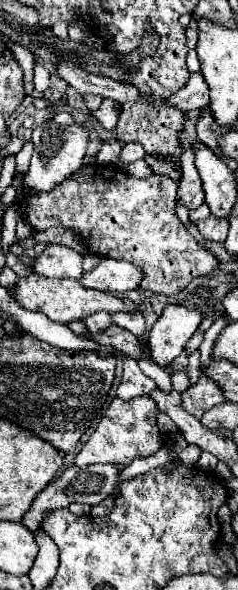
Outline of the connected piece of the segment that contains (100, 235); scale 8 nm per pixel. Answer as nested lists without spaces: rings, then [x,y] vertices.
[[[84,165],[70,179],[64,179],[62,185],[54,187],[54,191],[42,191],[42,195],[34,195],[32,191],[22,191],[20,207],[24,219],[34,231],[46,231],[50,227],[72,229],[84,243],[86,249],[98,257],[110,257],[116,261],[130,261],[142,269],[144,277],[140,287],[164,295],[178,295],[192,279],[210,273],[218,261],[216,257],[200,247],[186,225],[176,215],[176,191],[178,181],[168,175],[152,175],[148,179],[132,177],[112,165]]]

